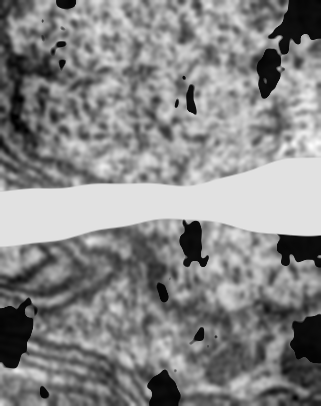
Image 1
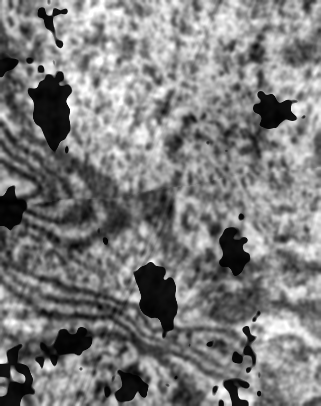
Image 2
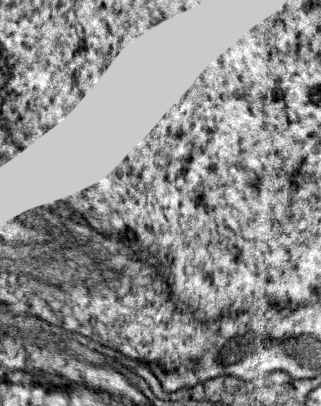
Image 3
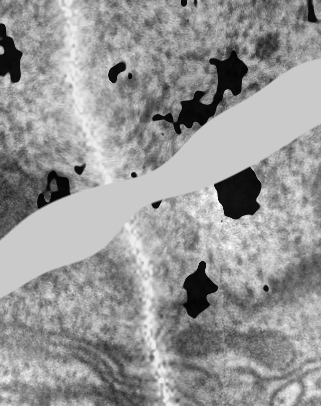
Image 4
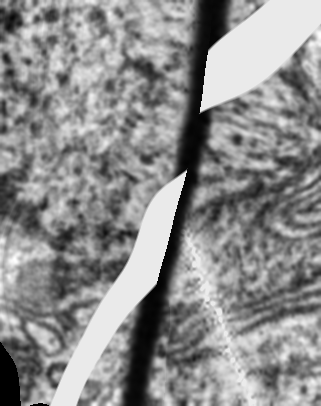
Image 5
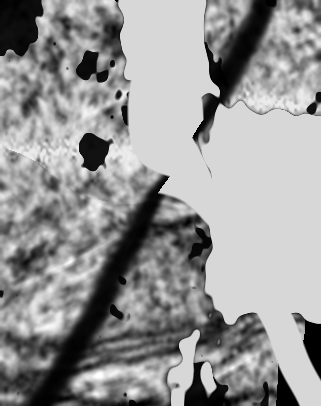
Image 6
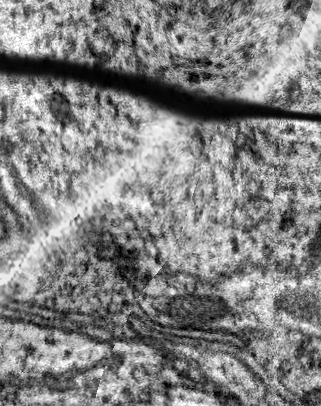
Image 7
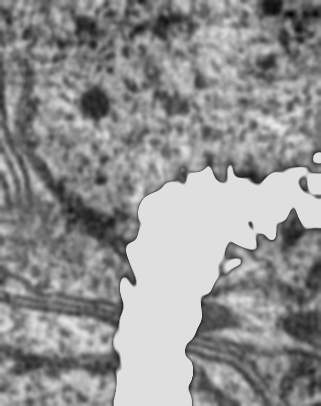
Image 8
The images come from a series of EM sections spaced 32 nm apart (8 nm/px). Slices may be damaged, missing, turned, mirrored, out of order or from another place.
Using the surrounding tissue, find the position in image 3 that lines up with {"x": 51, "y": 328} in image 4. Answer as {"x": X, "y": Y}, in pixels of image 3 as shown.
{"x": 77, "y": 327}

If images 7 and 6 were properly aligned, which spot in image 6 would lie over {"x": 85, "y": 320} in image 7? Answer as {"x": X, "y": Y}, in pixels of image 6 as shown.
{"x": 109, "y": 347}

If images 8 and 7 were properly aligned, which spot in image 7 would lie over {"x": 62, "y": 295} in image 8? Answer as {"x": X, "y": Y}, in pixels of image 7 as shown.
{"x": 34, "y": 303}

